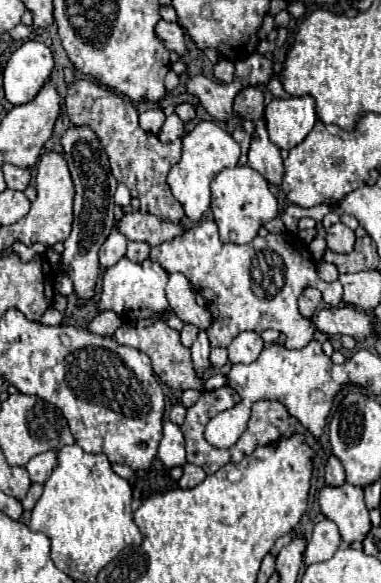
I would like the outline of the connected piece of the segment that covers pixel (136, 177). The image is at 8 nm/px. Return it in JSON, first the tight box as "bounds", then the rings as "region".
{"bounds":[66,79,184,221],"region":[[[82,79],[68,87],[66,95],[66,111],[72,121],[72,125],[88,125],[96,131],[98,139],[102,141],[108,159],[110,169],[118,183],[124,183],[130,189],[130,195],[140,199],[142,211],[158,215],[166,221],[182,221],[184,219],[184,207],[176,197],[172,197],[172,191],[168,189],[166,175],[176,161],[180,161],[182,153],[182,139],[164,143],[154,133],[144,131],[138,125],[138,111],[136,107],[124,97],[118,95],[114,89],[108,89],[106,85],[100,85],[94,79]]]}

